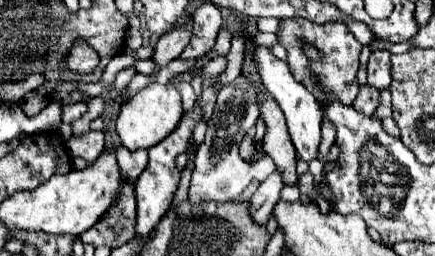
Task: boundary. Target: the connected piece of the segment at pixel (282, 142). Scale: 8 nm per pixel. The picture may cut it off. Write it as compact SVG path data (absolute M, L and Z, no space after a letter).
M267 92L259 96L259 108L261 108L261 120L267 126L261 148L269 158L273 158L285 186L297 186L299 184L297 152L295 146L291 144L283 110L275 102L275 98Z

